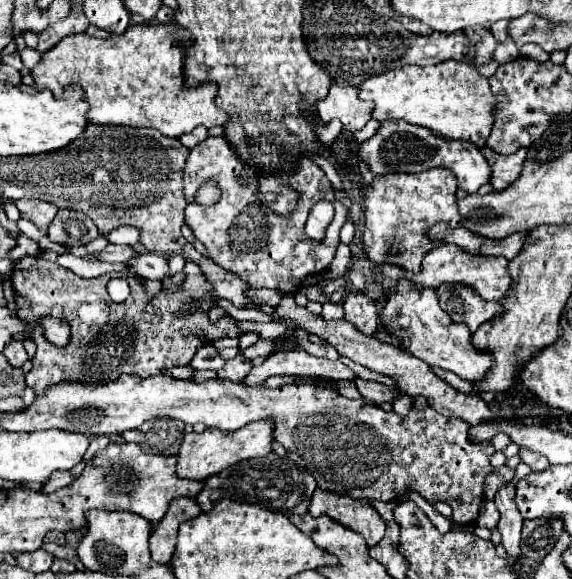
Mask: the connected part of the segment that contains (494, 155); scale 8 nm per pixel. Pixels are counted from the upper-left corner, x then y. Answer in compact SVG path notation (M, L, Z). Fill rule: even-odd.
M483 146L481 152L493 170L491 184L495 190L505 190L509 184L513 184L519 178L521 170L523 170L525 156L527 156L527 148L521 148L513 154L507 154L507 156L491 150L489 146Z

